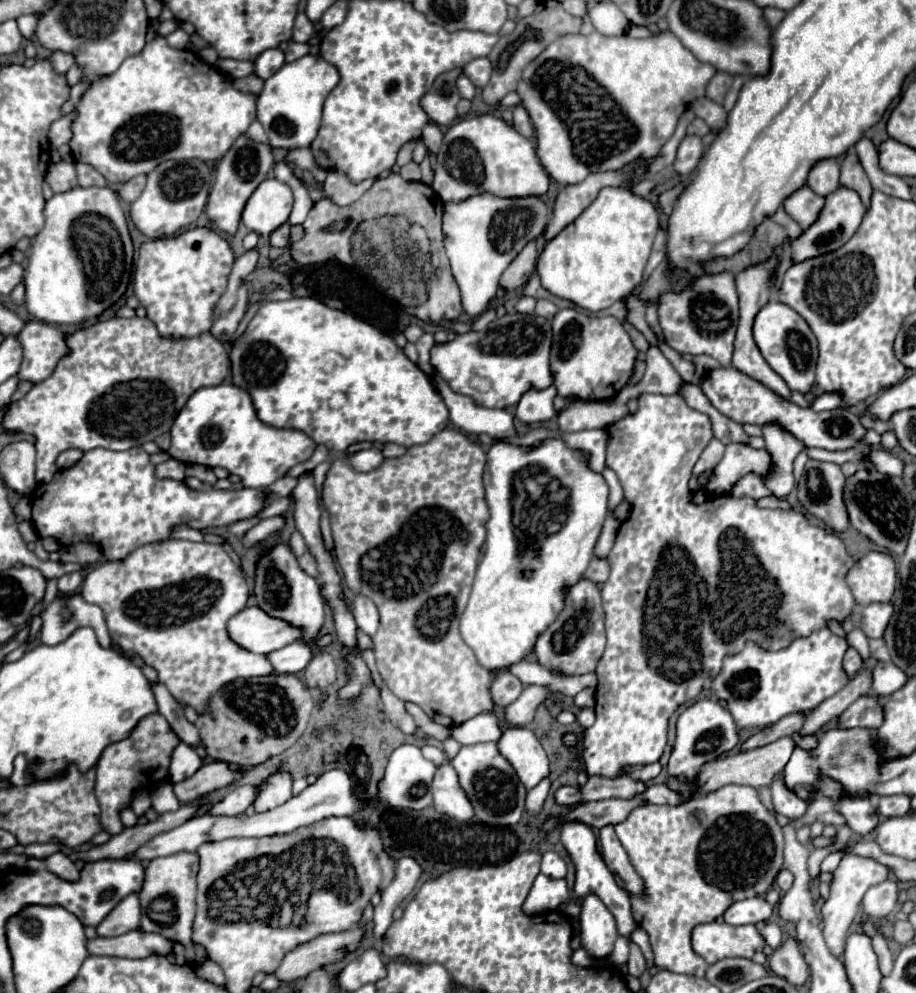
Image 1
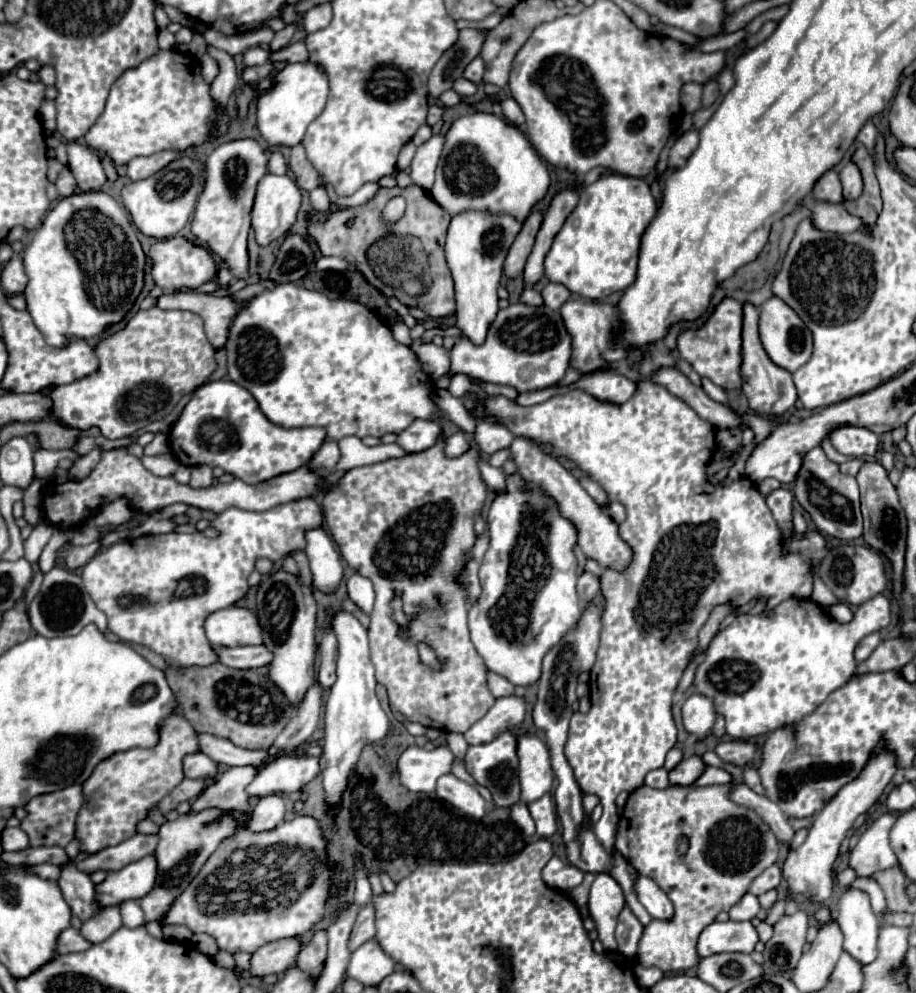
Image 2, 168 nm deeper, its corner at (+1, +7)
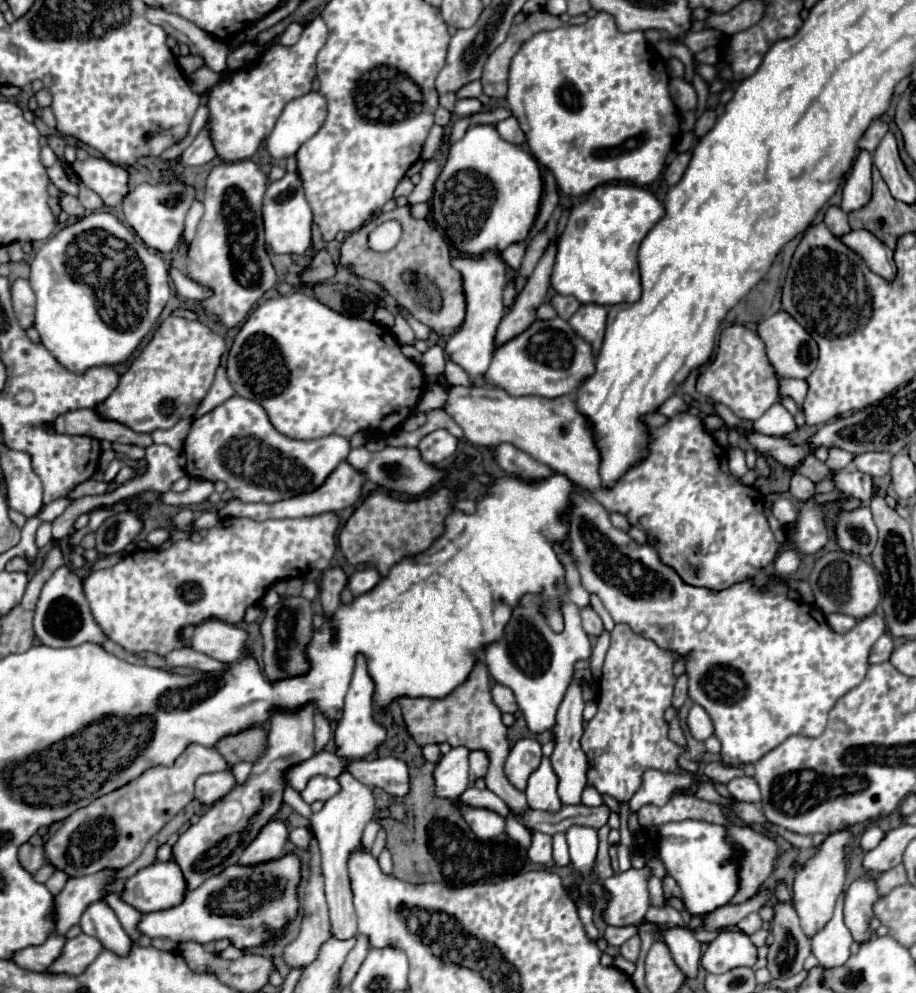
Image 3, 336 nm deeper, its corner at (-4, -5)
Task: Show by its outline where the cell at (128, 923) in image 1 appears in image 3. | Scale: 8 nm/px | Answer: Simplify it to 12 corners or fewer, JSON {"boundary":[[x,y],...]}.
{"boundary":[[94,936],[66,942],[48,972],[80,974],[104,950]]}

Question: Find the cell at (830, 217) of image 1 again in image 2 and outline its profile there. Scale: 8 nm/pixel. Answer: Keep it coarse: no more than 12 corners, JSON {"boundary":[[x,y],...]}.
{"boundary":[[855,162],[839,172],[843,198],[855,200],[863,192],[861,172]]}

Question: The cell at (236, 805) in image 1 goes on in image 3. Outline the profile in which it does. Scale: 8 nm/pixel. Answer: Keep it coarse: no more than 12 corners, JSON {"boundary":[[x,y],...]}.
{"boundary":[[328,776],[308,780],[302,800],[312,804],[326,802],[340,790],[338,782]]}

